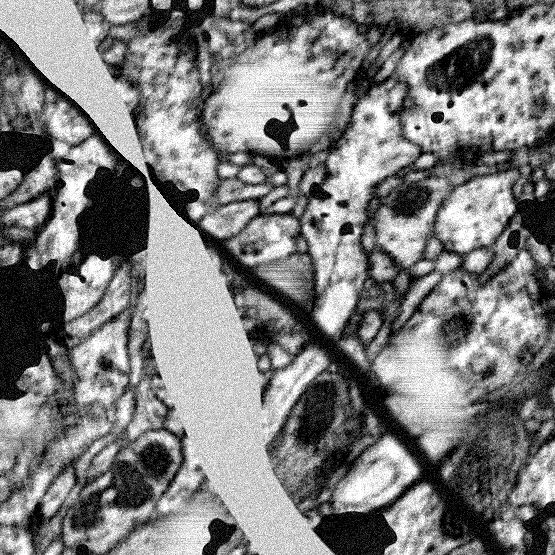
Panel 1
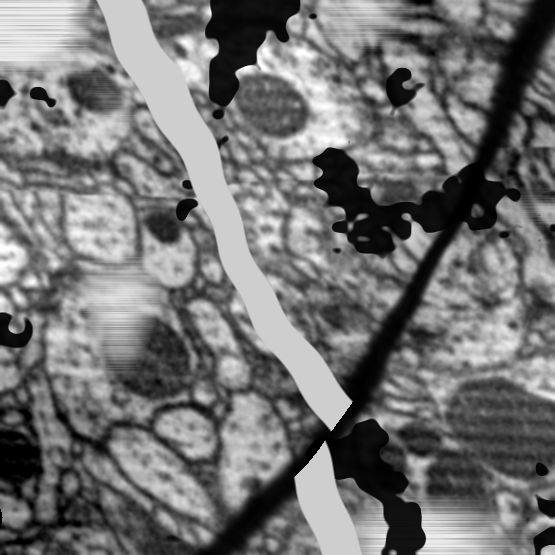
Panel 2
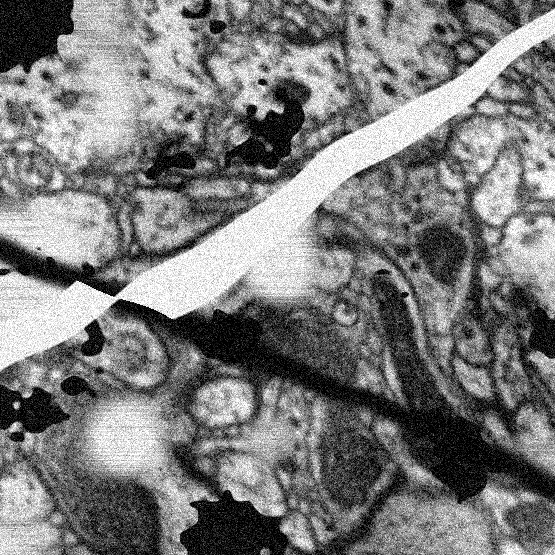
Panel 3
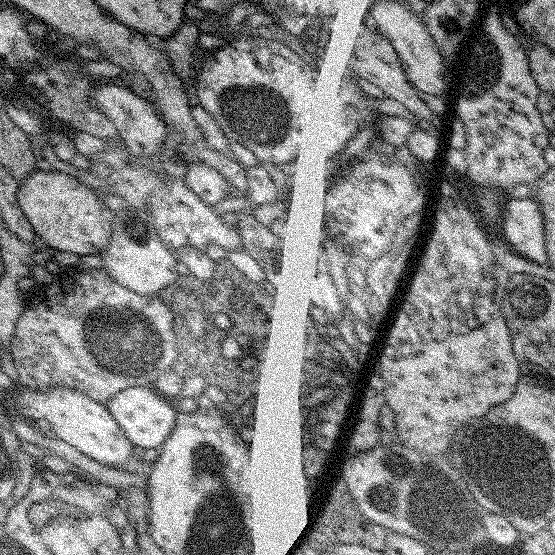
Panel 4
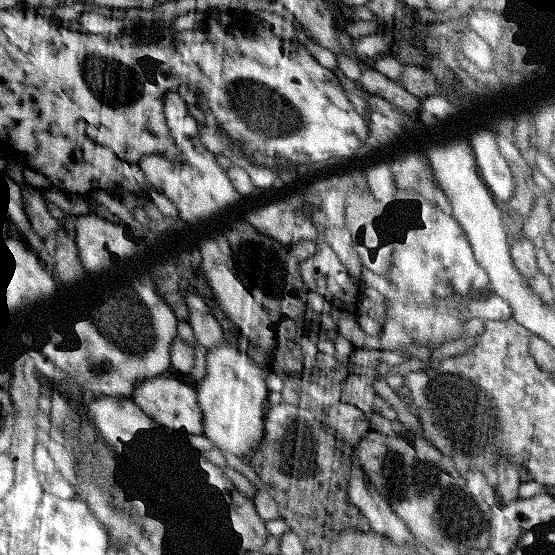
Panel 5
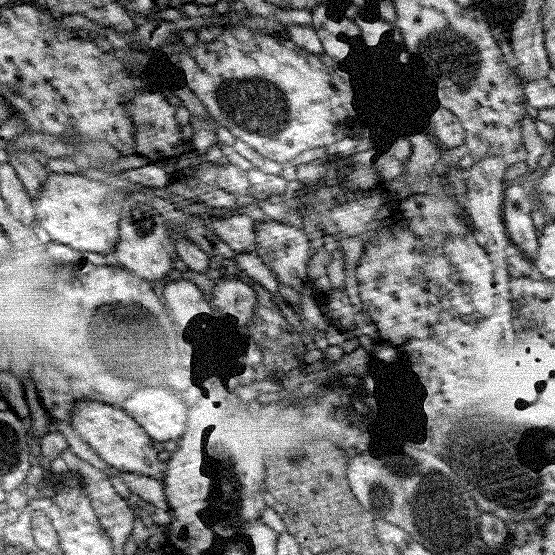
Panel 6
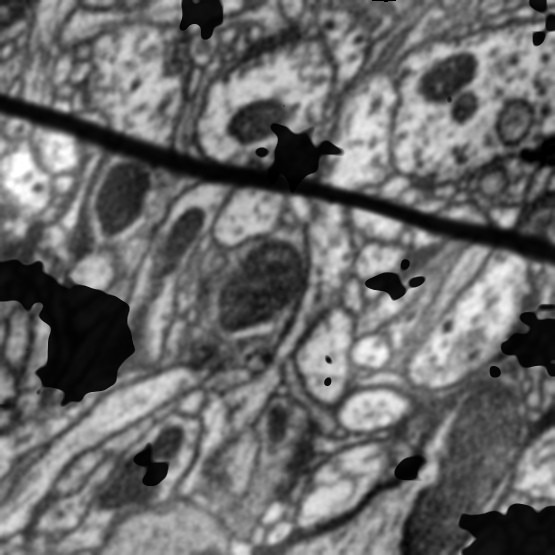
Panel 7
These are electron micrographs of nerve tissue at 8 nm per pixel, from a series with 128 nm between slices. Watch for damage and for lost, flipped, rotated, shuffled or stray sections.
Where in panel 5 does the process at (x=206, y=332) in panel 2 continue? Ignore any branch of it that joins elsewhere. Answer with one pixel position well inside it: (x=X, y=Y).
(x=206, y=330)

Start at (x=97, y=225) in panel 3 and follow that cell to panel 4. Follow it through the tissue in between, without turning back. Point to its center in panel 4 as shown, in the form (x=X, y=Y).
(x=68, y=215)

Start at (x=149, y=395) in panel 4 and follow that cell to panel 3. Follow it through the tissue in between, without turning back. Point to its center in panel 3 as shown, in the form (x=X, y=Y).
(x=225, y=401)

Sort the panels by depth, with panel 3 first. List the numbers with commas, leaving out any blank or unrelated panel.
3, 7, 1, 5, 2, 6, 4

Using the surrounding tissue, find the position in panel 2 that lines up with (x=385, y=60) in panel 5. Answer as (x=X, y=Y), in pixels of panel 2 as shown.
(x=399, y=48)

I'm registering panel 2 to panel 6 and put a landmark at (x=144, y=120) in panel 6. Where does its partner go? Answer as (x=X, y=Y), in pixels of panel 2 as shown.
(x=118, y=133)

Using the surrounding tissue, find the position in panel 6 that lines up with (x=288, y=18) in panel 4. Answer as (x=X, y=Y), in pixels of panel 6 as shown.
(x=283, y=14)

